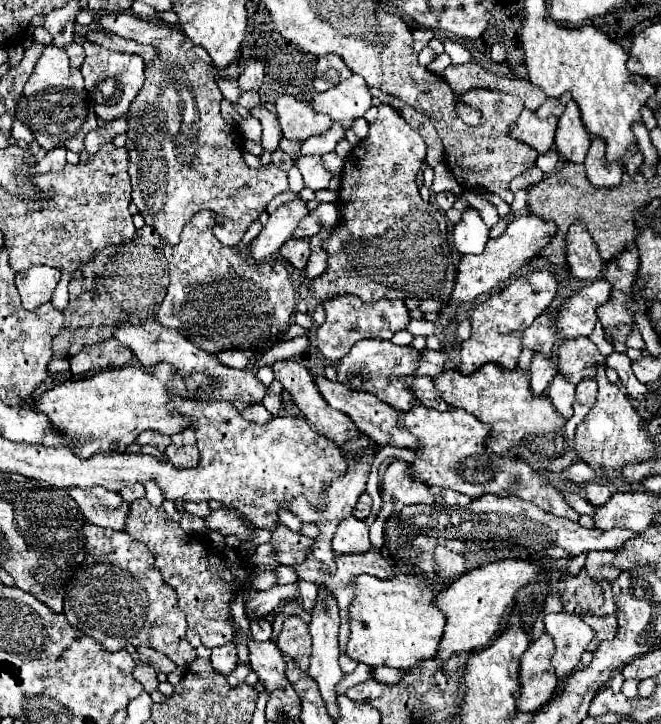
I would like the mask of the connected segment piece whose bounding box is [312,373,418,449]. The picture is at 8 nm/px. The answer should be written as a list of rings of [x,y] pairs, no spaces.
[[[312,373],[312,379],[314,379],[314,383],[316,383],[320,395],[324,397],[324,401],[326,401],[330,407],[334,407],[334,409],[346,413],[346,415],[356,423],[356,427],[358,427],[362,433],[366,433],[370,439],[374,439],[374,441],[386,441],[388,445],[394,445],[394,447],[410,447],[410,449],[416,449],[416,447],[418,447],[416,437],[412,437],[412,433],[408,433],[406,429],[400,429],[400,427],[396,425],[396,421],[398,421],[398,411],[392,409],[390,405],[382,403],[382,401],[380,401],[378,397],[374,397],[372,393],[348,389],[344,383],[330,381],[330,379],[326,379],[324,375],[318,375],[318,373]]]

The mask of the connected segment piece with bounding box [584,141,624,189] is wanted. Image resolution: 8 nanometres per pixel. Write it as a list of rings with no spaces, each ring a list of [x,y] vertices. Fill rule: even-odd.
[[[592,141],[590,151],[586,155],[586,171],[588,171],[588,179],[594,187],[598,189],[614,189],[620,185],[622,181],[622,169],[620,165],[608,165],[604,161],[604,141]]]

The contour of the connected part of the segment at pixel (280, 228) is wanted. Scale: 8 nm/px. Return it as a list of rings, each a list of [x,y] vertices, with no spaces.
[[[294,199],[286,205],[280,205],[274,213],[270,213],[268,223],[260,231],[260,235],[250,243],[250,257],[254,261],[266,261],[270,255],[278,253],[286,239],[292,237],[296,225],[308,215],[308,209],[302,199]]]

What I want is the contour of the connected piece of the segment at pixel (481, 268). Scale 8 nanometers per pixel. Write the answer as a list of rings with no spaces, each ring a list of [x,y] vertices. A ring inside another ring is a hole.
[[[520,215],[520,217],[514,217],[506,231],[498,237],[498,239],[490,239],[484,247],[484,253],[480,255],[464,255],[460,259],[460,265],[458,265],[458,273],[456,273],[456,285],[454,285],[454,291],[450,295],[448,301],[442,301],[442,299],[422,299],[420,301],[420,311],[432,311],[432,313],[438,313],[444,305],[458,305],[462,301],[472,301],[476,299],[480,293],[488,293],[490,289],[498,287],[502,281],[508,279],[508,275],[526,265],[540,249],[542,245],[548,245],[548,241],[554,237],[556,225],[536,217],[536,215]]]

